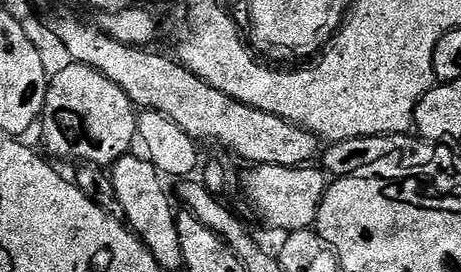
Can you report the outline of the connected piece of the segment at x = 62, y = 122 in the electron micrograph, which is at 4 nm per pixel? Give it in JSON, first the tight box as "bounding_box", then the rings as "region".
{"bounding_box":[39,61,138,168],"region":[[[69,61],[66,64],[58,75],[50,78],[45,110],[39,120],[39,131],[41,127],[41,135],[45,138],[44,150],[50,156],[74,159],[77,165],[112,168],[134,150],[138,138],[138,108],[115,81],[107,81],[103,73],[82,63]]]}

